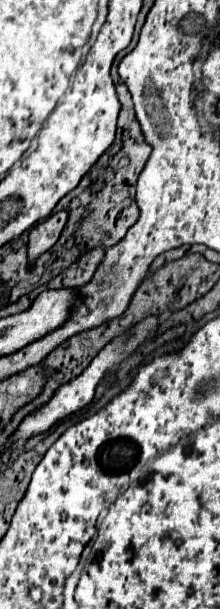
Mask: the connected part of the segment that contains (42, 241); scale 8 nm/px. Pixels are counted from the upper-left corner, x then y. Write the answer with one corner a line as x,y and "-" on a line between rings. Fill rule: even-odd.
60,210
60,212
50,214
46,220
42,220
40,224
36,224
32,228
30,240
28,240
28,258
30,258
30,262
34,262
40,254
50,250
58,242
60,232
66,226
66,220
68,220
68,212

